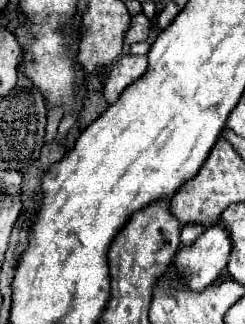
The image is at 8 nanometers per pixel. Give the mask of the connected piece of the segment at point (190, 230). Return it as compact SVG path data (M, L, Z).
M186 225L182 229L182 245L192 245L202 235L202 231L204 231L204 227L200 227L200 225Z

